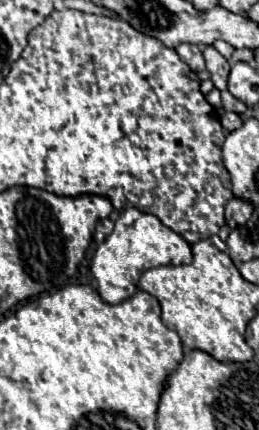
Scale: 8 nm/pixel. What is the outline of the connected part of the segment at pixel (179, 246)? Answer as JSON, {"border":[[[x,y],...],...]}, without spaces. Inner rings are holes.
{"border":[[[125,208],[115,220],[111,236],[97,248],[91,264],[91,272],[97,280],[97,292],[109,304],[119,304],[137,292],[139,278],[145,270],[155,266],[179,266],[193,260],[191,244],[181,238],[177,232],[161,224],[153,214],[139,212],[137,208]]]}

